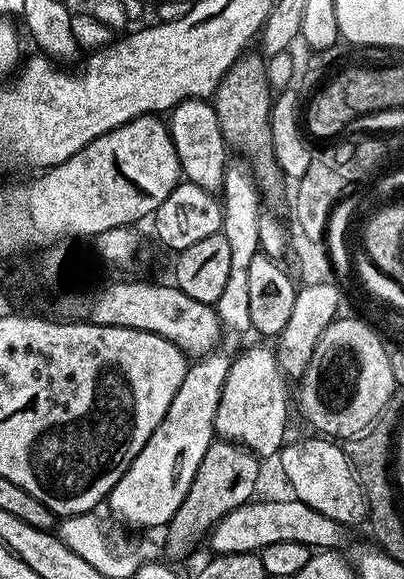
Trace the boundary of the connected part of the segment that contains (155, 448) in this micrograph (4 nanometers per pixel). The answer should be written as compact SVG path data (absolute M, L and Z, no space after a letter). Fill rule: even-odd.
M229 161L224 169L222 187L222 233L230 244L230 276L226 279L226 288L222 288L222 296L218 296L214 303L214 309L223 331L222 346L233 350L230 352L217 348L189 365L178 392L174 392L174 400L170 400L166 416L162 416L162 424L154 428L142 452L134 456L122 480L118 480L118 484L114 484L114 488L108 494L106 507L108 506L109 512L128 526L137 526L140 530L152 530L155 526L167 527L174 512L178 512L182 500L186 500L186 492L190 492L190 484L194 484L194 472L198 472L198 464L202 464L202 456L206 456L206 448L210 448L214 440L218 400L222 400L222 388L232 367L233 351L237 349L236 341L240 338L236 330L252 330L248 272L250 260L254 260L254 256L261 253L260 197L261 191L256 185L252 171L248 169L247 161Z

